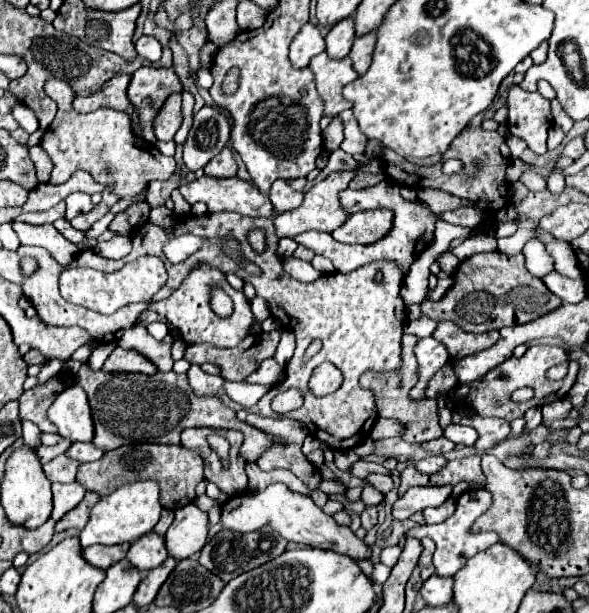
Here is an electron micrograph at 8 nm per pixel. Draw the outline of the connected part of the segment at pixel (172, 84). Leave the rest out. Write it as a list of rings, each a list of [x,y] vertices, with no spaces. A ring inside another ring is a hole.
[[[145,66],[133,74],[127,94],[129,94],[131,104],[139,110],[143,138],[147,142],[151,142],[151,144],[157,142],[151,124],[153,124],[157,112],[161,110],[163,102],[167,100],[169,94],[181,92],[181,90],[183,90],[183,86],[173,68]]]

